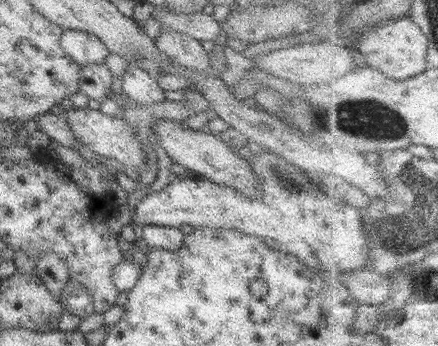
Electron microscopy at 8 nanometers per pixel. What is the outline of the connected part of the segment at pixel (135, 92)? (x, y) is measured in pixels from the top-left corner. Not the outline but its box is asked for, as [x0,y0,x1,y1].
[120,64,164,104]

